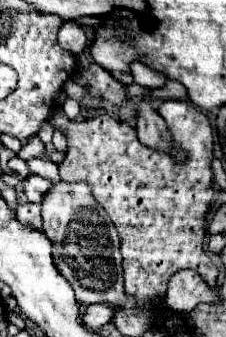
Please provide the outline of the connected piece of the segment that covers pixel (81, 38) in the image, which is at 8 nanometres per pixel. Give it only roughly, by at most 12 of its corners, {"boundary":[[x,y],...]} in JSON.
{"boundary":[[63,22],[59,46],[75,56],[87,50],[87,36],[79,24]]}

